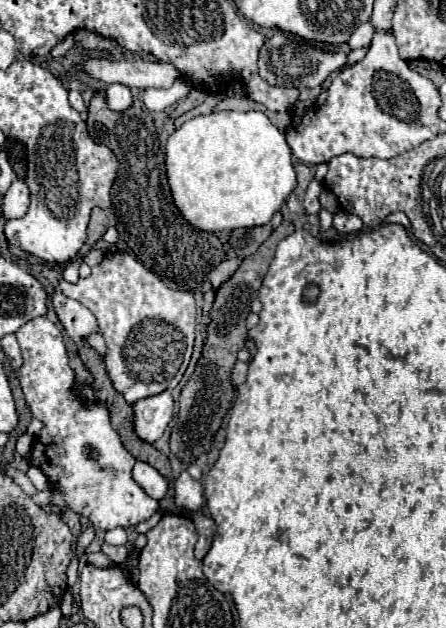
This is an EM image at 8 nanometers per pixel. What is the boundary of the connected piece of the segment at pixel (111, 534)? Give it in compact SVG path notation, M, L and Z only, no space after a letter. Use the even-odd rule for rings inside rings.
M111 529L105 533L105 541L109 545L125 545L127 543L127 535L125 535L125 529Z

